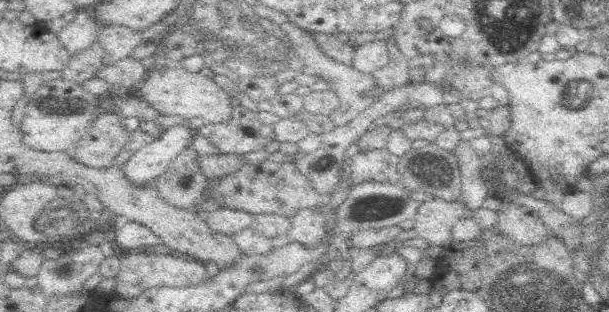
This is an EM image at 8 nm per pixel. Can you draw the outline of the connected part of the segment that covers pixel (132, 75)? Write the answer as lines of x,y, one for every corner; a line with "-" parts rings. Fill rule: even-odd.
130,56
118,60
116,64
102,64
95,76
104,79
113,87
130,89
139,87
140,83
148,73
139,59

